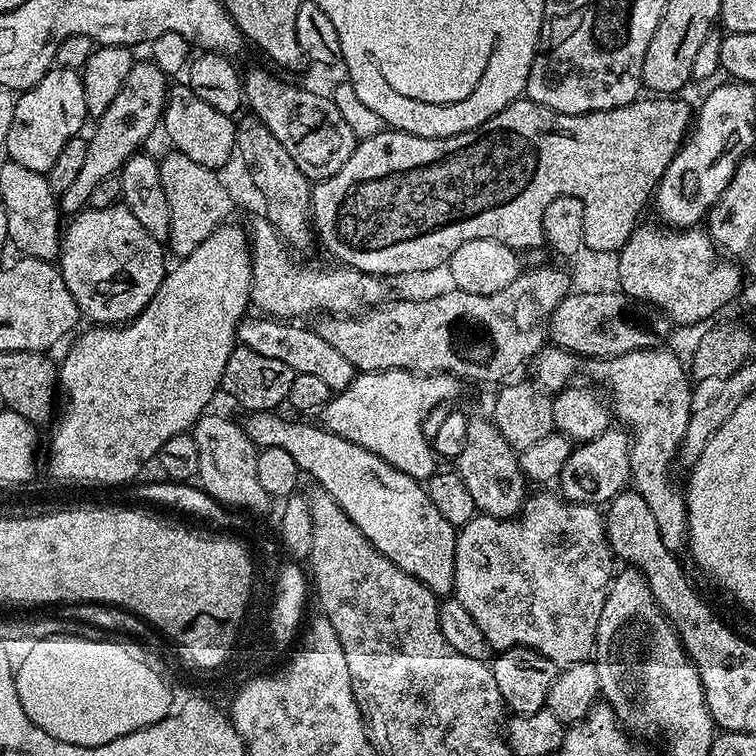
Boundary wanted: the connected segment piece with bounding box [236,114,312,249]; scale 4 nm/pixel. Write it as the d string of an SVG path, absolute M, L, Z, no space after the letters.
M251 114L245 116L242 122L237 123L236 150L243 155L255 185L266 199L265 219L271 222L289 247L306 248L312 243L311 181L302 174L282 142L262 121Z

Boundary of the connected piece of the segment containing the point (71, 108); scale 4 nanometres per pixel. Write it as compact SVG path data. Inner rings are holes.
M53 67L34 87L19 93L15 101L14 122L10 122L6 145L7 159L26 166L26 170L47 174L62 146L66 146L70 138L81 135L80 127L89 119L81 73L75 68Z

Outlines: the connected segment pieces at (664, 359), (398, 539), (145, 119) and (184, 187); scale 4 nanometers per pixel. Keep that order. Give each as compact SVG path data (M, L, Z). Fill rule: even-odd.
M664 346L634 350L630 354L615 356L609 360L592 360L588 372L597 380L597 385L605 384L612 391L610 408L621 420L623 427L630 433L630 468L632 470L631 487L650 506L654 514L654 522L658 522L658 530L662 534L662 542L666 542L666 550L673 554L683 553L688 546L688 501L685 493L672 481L672 459L677 459L684 443L686 426L692 417L694 407L694 386L688 382L688 372L680 356Z
M273 410L270 412L253 412L247 418L248 421L243 421L242 427L244 432L248 435L248 439L256 445L257 449L269 448L270 446L278 446L278 450L287 450L290 455L294 457L294 462L298 462L301 473L306 474L310 479L316 483L315 487L319 491L330 494L330 498L334 498L334 502L338 502L338 506L350 518L350 522L354 522L354 526L358 526L358 530L362 530L362 534L371 544L376 547L381 554L386 558L390 558L390 562L394 562L394 566L398 566L402 570L406 570L406 574L415 576L416 579L421 580L429 590L436 595L437 598L444 598L455 589L454 582L454 562L456 561L456 534L457 529L453 528L450 522L446 522L446 518L442 518L442 514L438 514L438 510L434 507L434 502L430 502L428 497L428 489L421 481L410 478L410 474L402 474L402 470L398 470L394 466L390 466L390 462L386 462L382 458L378 458L378 454L374 454L370 450L366 450L362 446L358 446L354 442L350 442L346 438L342 438L338 434L329 432L327 428L317 424L302 424L301 419L292 418L296 420L287 420L284 416L279 416L279 411Z
M133 63L122 90L118 90L118 98L110 102L110 110L106 110L98 117L97 124L100 125L93 130L92 136L87 137L88 149L78 178L74 178L70 190L59 193L60 211L65 217L71 218L76 213L83 212L88 207L88 199L90 193L94 191L94 186L102 182L102 178L117 175L125 162L143 149L140 147L147 142L148 135L155 128L161 127L164 106L168 102L169 95L169 77L165 76L162 70L158 70L156 64Z
M169 150L164 157L159 157L158 163L162 190L166 190L166 202L170 202L170 234L166 244L177 252L177 257L183 258L206 242L206 238L210 238L210 234L214 234L231 217L228 215L234 212L234 205L219 182L217 173L194 162L194 158Z

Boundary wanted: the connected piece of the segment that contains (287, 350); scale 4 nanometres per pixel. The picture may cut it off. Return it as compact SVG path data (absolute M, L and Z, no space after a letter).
M245 318L240 321L236 331L239 347L254 350L254 354L262 354L265 358L286 362L293 374L314 374L314 378L326 382L334 394L346 391L350 382L356 379L356 367L346 362L346 358L342 358L342 354L338 354L338 350L334 350L334 346L330 346L330 342L326 342L326 338L322 338L311 327L299 328L299 323L275 318L259 319Z

